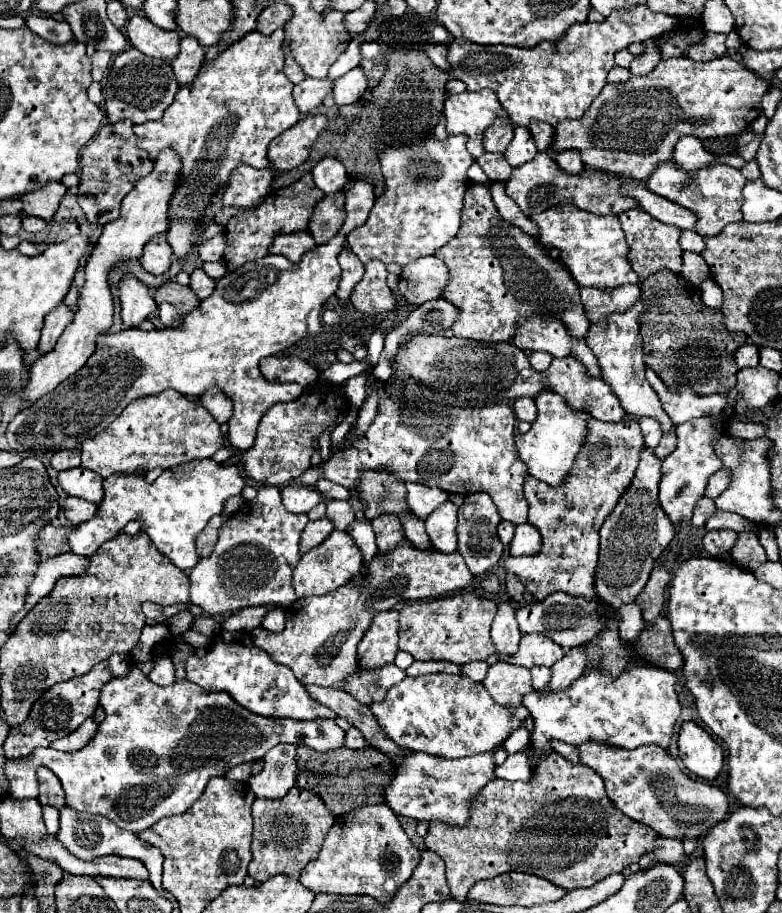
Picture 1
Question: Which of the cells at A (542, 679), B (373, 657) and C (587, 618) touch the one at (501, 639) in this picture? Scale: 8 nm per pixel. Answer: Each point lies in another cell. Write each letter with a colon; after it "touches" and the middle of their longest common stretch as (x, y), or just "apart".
A: apart
B: apart
C: touches (517, 623)

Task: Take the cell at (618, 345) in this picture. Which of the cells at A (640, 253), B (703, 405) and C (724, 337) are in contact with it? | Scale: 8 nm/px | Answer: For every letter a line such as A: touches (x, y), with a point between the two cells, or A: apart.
A: apart
B: touches (658, 397)
C: touches (641, 336)

